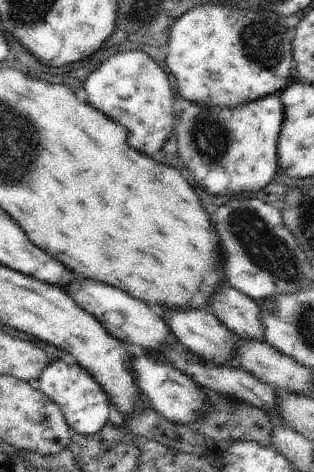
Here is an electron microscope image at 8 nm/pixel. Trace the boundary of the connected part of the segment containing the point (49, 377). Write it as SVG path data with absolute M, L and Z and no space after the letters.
M60 359L52 362L42 371L35 386L46 398L54 401L62 411L64 419L81 436L92 436L102 430L110 419L110 397L102 390L102 385L94 380L90 373L79 364L68 365Z

